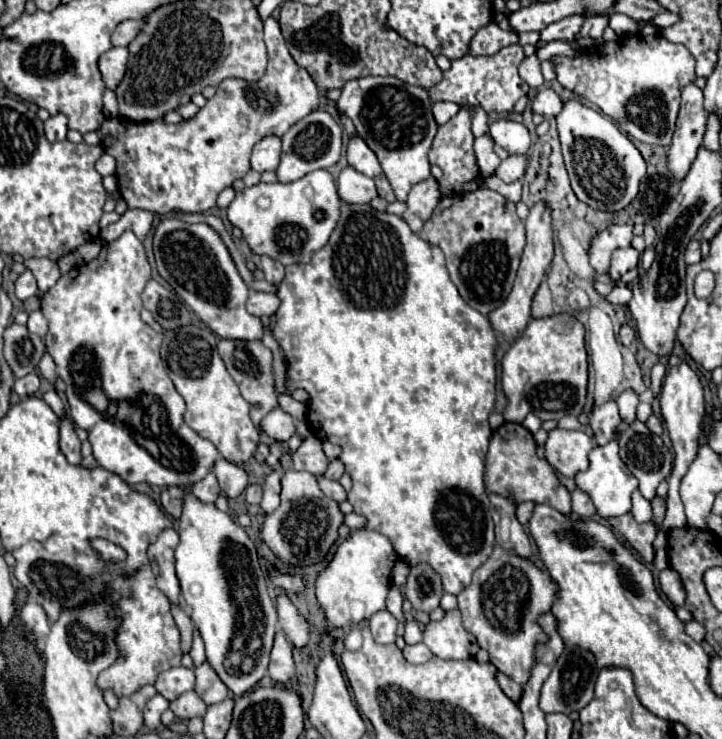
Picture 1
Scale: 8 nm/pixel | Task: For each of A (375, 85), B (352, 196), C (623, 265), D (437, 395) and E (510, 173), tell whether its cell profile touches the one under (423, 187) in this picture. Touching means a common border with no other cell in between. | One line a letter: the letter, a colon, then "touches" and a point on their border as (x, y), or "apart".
A: touches (414, 185)
B: apart
C: apart
D: touches (409, 225)
E: apart

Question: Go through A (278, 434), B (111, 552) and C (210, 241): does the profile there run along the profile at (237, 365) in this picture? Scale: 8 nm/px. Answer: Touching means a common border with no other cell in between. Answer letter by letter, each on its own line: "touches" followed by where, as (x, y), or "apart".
A: touches (266, 415)
B: apart
C: touches (239, 339)

